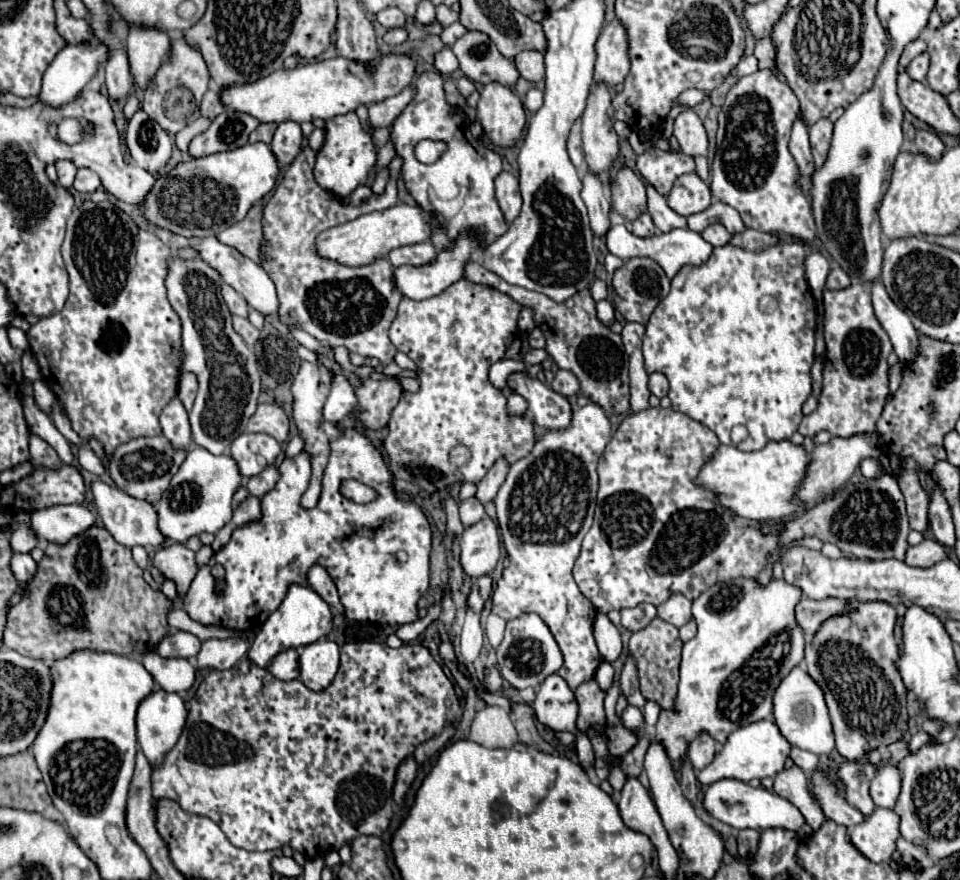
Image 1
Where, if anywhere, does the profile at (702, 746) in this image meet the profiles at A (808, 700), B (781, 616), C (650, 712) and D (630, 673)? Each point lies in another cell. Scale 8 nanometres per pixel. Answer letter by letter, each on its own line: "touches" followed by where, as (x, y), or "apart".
A: apart
B: touches (698, 735)
C: apart
D: apart

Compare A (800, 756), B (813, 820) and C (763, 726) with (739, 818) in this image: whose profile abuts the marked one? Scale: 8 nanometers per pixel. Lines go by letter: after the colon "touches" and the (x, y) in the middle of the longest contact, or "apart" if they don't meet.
A: apart
B: touches (790, 803)
C: touches (728, 778)

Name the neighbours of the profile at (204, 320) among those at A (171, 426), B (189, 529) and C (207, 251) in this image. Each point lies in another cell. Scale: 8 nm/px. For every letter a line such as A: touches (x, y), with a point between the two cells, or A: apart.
A: touches (190, 428)
B: touches (210, 451)
C: touches (212, 268)

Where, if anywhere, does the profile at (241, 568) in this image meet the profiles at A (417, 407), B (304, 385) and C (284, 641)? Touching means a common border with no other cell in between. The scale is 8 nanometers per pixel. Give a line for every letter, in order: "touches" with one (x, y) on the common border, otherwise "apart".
A: touches (393, 478)
B: touches (311, 473)
C: touches (282, 599)

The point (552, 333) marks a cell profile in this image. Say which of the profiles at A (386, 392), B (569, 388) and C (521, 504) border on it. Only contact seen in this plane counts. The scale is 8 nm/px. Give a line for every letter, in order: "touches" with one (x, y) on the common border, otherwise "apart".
A: apart
B: touches (572, 373)
C: touches (600, 407)

